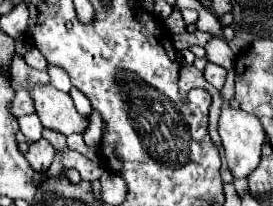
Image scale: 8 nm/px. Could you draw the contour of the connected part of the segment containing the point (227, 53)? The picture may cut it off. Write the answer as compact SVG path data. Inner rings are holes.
M212 39L204 49L206 49L206 59L208 59L208 61L218 63L220 67L224 67L224 69L228 69L228 71L232 69L236 55L234 55L232 49L226 45L226 41L222 41L222 39Z

